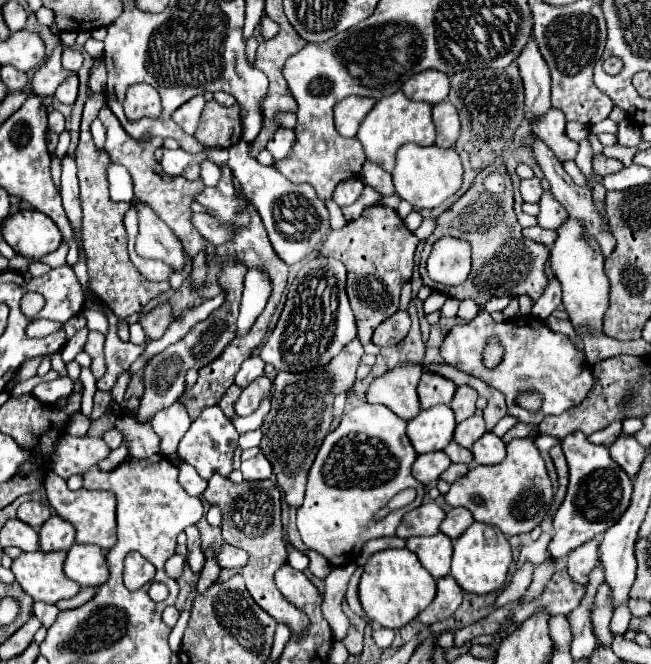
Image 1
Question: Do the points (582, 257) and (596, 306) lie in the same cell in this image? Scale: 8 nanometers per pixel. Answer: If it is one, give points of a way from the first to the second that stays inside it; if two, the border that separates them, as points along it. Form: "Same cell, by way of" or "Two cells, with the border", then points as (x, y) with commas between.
Same cell, by way of (595, 306)

